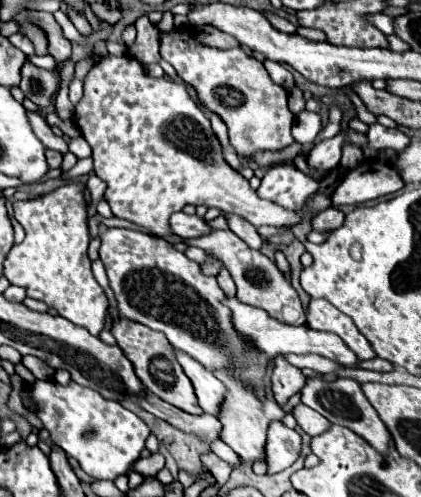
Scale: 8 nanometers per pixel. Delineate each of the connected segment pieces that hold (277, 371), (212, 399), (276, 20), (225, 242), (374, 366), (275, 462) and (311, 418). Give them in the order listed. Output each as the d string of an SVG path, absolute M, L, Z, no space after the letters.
M279 355L275 359L275 367L271 373L271 391L277 405L283 407L289 401L289 397L293 397L303 389L303 385L305 385L305 375L301 373L301 369L293 367Z
M175 349L175 359L183 367L185 375L191 379L195 387L195 395L203 411L211 415L219 413L219 401L223 401L223 383L209 369L205 369L199 361L195 361L193 357L189 357L187 353L179 349Z
M269 13L267 17L269 17L269 23L271 23L277 31L281 31L281 33L295 33L295 29L297 29L293 23L289 23L287 19L281 19L281 17L273 15L273 13Z
M229 229L211 231L211 233L195 239L184 239L184 243L188 246L201 247L205 251L213 251L225 263L227 271L231 273L231 277L233 277L233 281L237 285L237 299L241 303L265 309L267 315L277 319L279 323L305 325L305 311L303 311L303 305L301 305L299 295L293 289L293 285L283 277L283 273L277 269L277 265L269 257L265 257L263 253L247 247Z
M376 357L371 360L360 362L355 368L369 369L369 371L379 371L379 373L387 373L387 371L393 371L393 363Z
M281 421L271 423L265 443L267 475L275 475L295 463L301 451L301 437L295 429L285 427Z
M299 403L295 409L293 409L293 415L297 419L297 425L307 433L307 435L319 435L323 431L329 429L329 421L323 419L323 415L317 415L313 409L309 409L307 405Z

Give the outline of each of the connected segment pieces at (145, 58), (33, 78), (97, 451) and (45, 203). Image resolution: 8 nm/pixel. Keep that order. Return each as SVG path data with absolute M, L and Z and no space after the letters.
M139 17L135 23L137 36L135 43L129 47L129 55L137 57L139 63L159 63L161 59L159 45L159 31L149 23L147 17Z
M25 61L21 69L21 91L27 99L31 99L37 107L49 107L57 87L61 83L61 77L55 71L45 71L29 61Z
M37 381L31 385L31 395L39 407L37 417L51 433L51 441L75 457L81 469L93 479L115 481L119 475L127 475L131 465L141 457L149 427L117 401L109 401L75 381L65 387L55 381Z
M71 181L63 187L51 191L49 195L33 201L15 201L15 219L25 229L25 239L19 245L13 245L3 261L3 275L9 279L11 285L19 285L27 291L29 297L41 299L45 305L57 309L57 313L71 323L85 327L91 335L99 337L99 333L105 327L105 313L107 313L107 297L101 289L101 285L95 281L91 273L91 261L87 257L87 245L91 241L89 227L87 227L87 201L83 197L83 183Z

